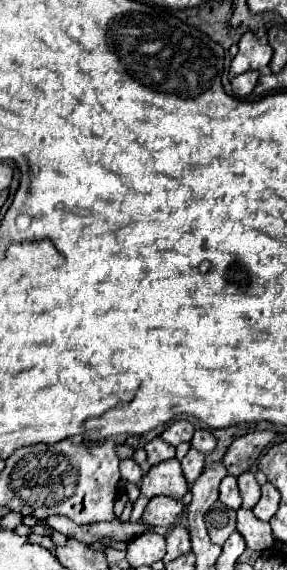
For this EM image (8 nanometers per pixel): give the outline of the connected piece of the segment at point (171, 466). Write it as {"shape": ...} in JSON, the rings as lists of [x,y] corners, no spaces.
{"shape":[[[169,459],[165,463],[159,463],[151,467],[141,483],[141,495],[133,505],[131,521],[137,523],[141,519],[141,511],[147,505],[147,501],[155,495],[166,495],[173,499],[181,499],[189,491],[189,485],[185,481],[185,475],[181,471],[181,465],[177,459]]]}

